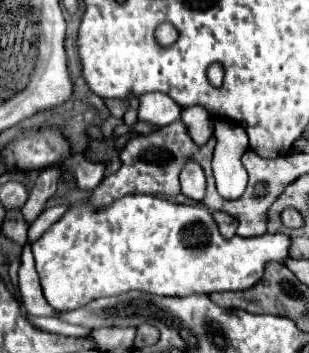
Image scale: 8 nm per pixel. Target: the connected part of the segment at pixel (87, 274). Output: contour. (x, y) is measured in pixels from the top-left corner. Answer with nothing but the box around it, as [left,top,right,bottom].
[31,196,289,310]

